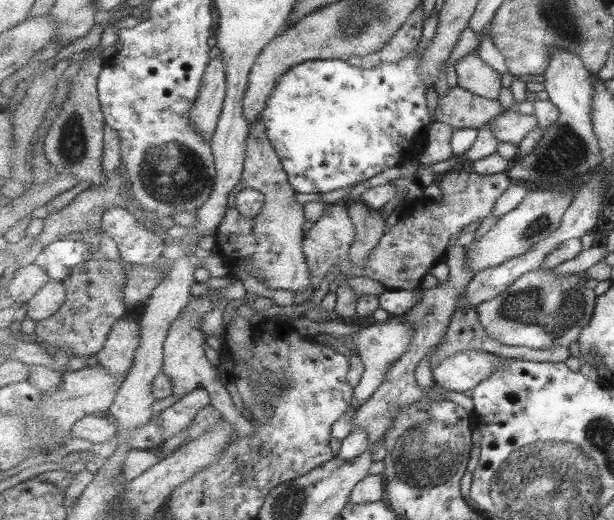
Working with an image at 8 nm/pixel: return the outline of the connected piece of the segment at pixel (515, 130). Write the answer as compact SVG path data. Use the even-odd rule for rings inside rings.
M506 110L494 122L488 124L492 126L494 135L502 143L513 143L521 145L525 137L540 125L537 115L523 115L519 110Z

